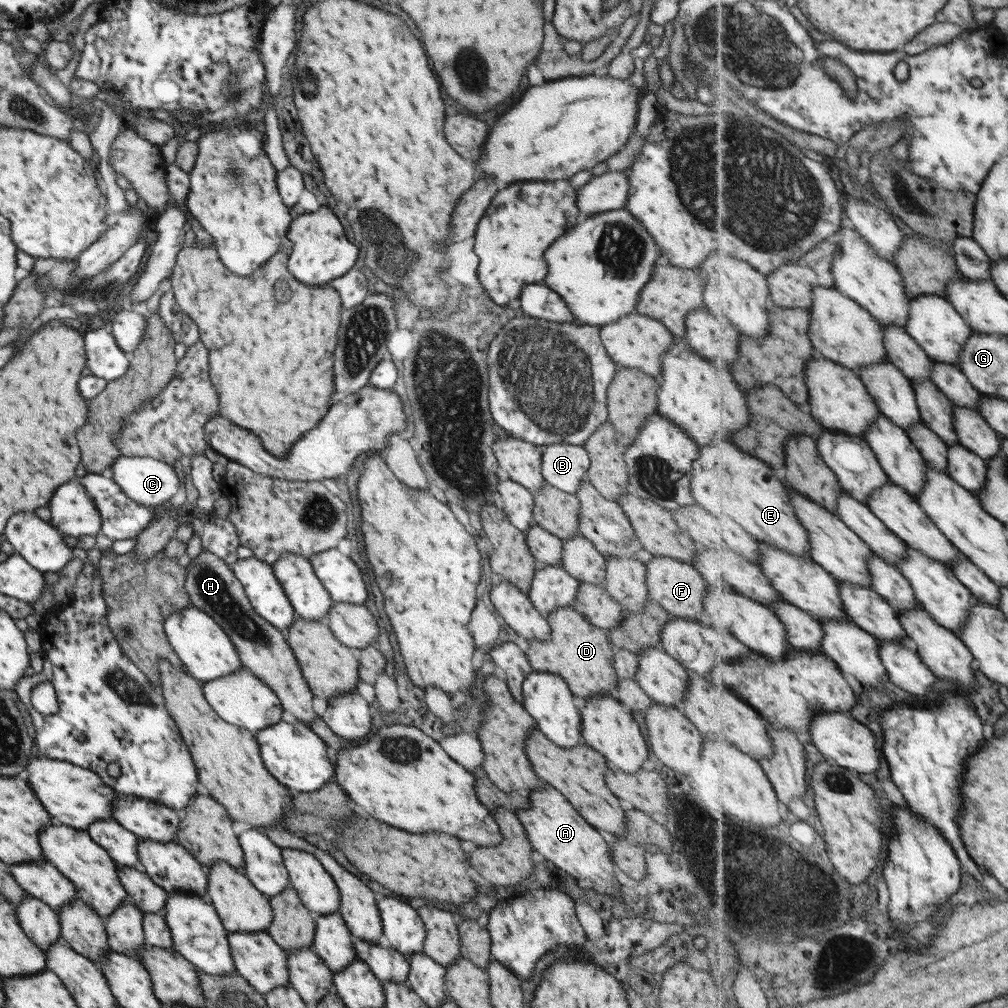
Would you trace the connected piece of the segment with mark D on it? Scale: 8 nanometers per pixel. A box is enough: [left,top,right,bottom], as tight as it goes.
[524,606,618,698]

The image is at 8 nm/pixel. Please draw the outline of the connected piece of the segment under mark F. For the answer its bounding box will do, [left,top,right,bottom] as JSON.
[644,557,710,622]

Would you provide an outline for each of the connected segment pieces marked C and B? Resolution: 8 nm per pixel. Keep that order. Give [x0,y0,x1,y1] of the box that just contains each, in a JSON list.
[[105,454,180,507],[541,444,589,495]]

